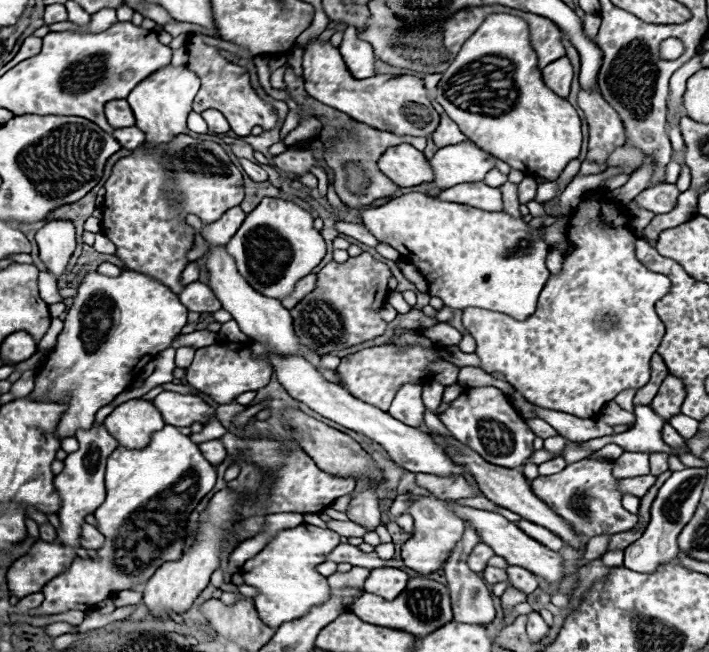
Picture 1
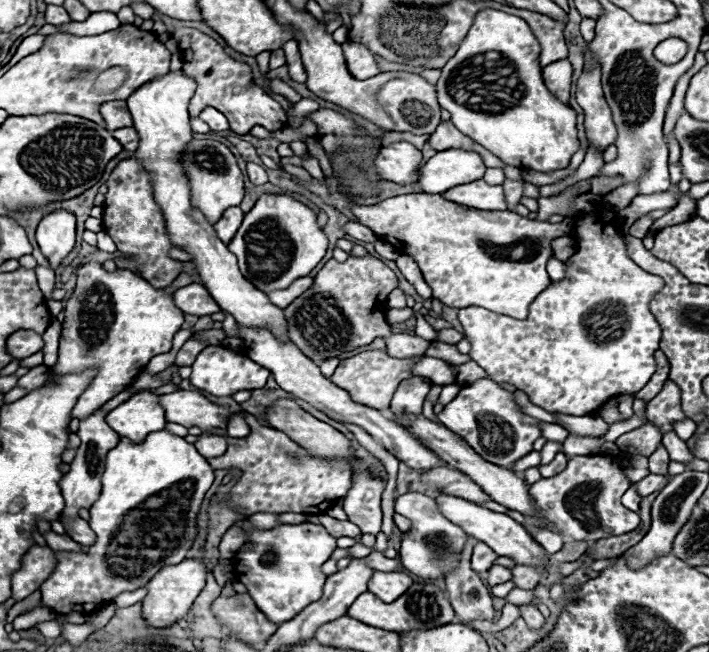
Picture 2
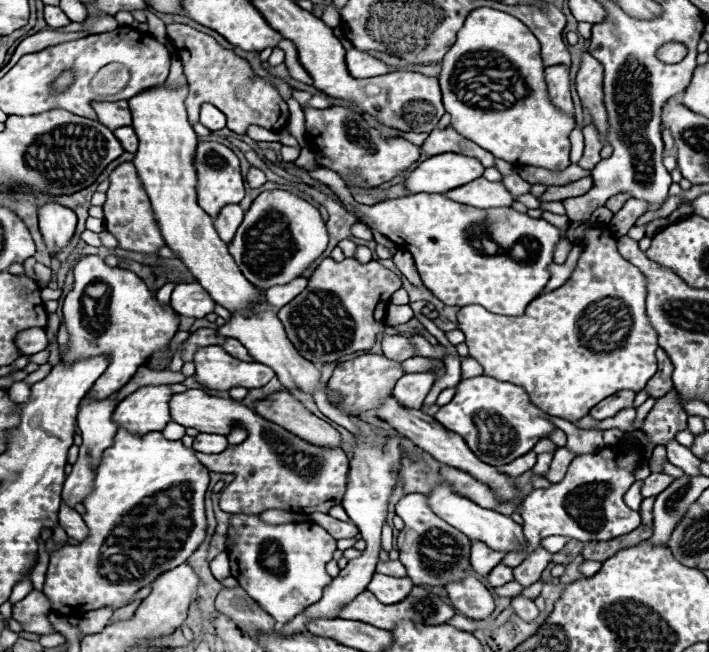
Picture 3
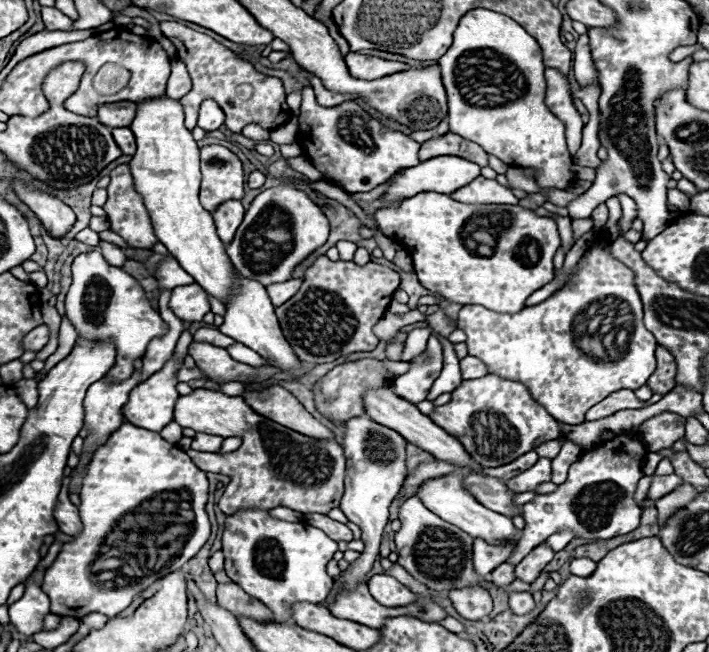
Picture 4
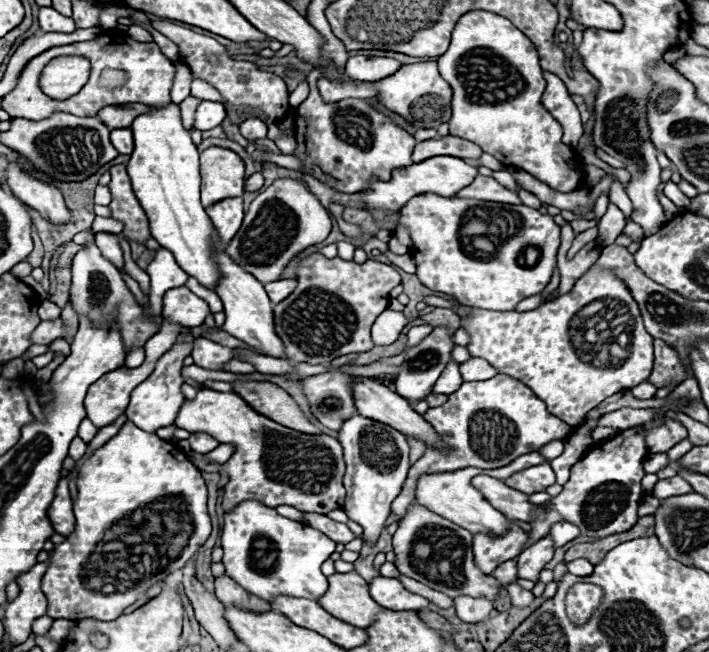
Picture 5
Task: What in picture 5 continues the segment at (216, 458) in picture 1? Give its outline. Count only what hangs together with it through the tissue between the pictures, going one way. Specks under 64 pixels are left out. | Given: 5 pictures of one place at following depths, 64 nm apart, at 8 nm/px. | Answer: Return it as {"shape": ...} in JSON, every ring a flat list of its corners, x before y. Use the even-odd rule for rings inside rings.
{"shape":[[194,432,188,440,190,440,190,448,194,452,200,452,200,454,208,454,220,444,220,442,216,442,216,438,212,438,204,432]]}

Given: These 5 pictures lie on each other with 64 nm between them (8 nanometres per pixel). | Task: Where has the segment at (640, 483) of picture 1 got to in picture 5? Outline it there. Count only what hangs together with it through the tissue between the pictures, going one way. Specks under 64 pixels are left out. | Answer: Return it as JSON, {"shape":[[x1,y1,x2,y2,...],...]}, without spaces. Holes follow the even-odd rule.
{"shape":[[672,476,672,478,664,478,664,480,658,480,654,490,652,490,652,496,654,498,670,498,670,496,680,496,680,494,688,494,692,492,692,486,680,478,680,476]]}

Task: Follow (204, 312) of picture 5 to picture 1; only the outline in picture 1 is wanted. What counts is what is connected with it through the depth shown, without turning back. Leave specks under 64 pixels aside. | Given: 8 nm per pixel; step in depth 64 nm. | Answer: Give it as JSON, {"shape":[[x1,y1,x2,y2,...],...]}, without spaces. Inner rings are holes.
{"shape":[[190,282,184,286,180,294,180,302,190,310,190,312,216,312,222,308,220,300,214,296,210,286,202,282]]}

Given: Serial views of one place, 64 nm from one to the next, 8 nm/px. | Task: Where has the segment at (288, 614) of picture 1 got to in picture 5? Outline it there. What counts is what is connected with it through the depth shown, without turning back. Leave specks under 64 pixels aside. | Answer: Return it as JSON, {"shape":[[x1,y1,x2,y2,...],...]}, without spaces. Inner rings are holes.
{"shape":[[260,502,238,504,234,510,224,514,220,540,224,550,222,564,226,566,226,574,236,580,244,590,266,602,274,602,278,596,316,600,320,598,320,594,324,594,324,590,328,590,328,578,322,574,322,564,336,550,336,542,326,538,326,534,320,534,320,530,312,530,302,522,278,516,274,508,266,508]]}

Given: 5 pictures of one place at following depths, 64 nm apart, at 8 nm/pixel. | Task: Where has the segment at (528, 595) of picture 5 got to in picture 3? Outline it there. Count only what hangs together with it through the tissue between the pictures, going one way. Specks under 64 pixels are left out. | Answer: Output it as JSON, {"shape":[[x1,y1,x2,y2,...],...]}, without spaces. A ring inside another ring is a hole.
{"shape":[[512,598,512,608,514,608,516,614,518,614,520,618,524,618,526,622,536,620,538,614,540,614,540,610,536,608,536,604,534,604,532,600,528,600,528,598]]}

